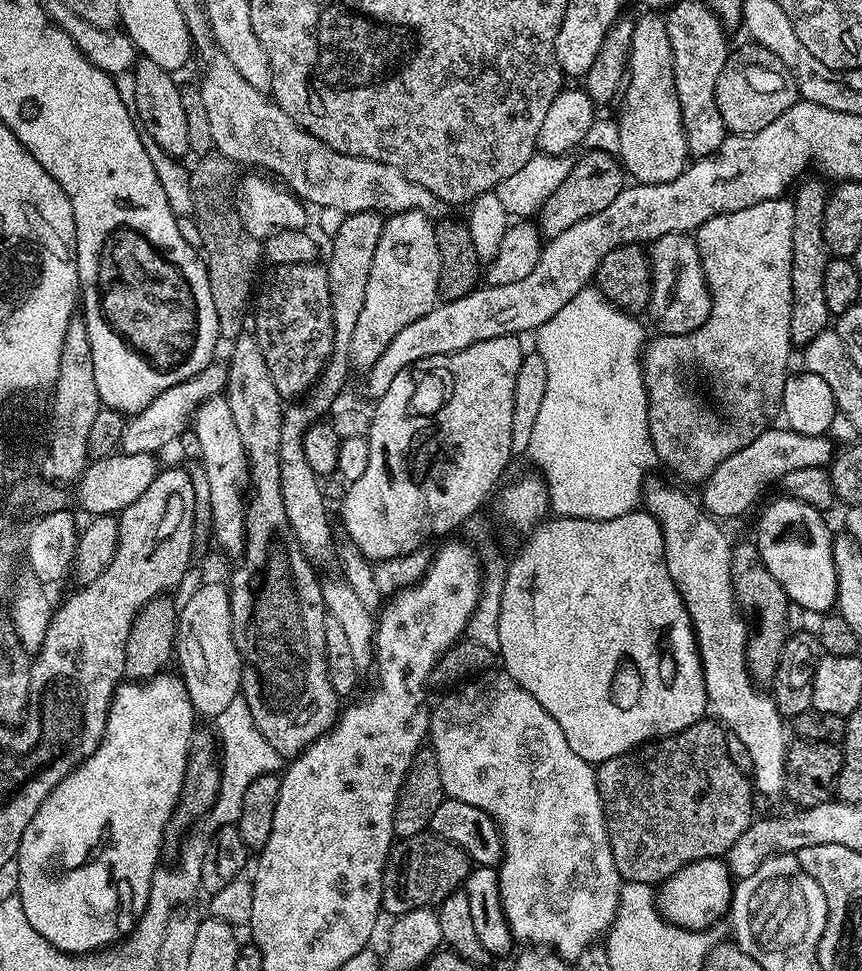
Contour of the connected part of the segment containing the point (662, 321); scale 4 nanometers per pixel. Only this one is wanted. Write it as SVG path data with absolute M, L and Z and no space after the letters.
M687 232L662 234L662 238L651 241L652 293L647 315L652 316L659 331L666 336L689 336L706 318L710 318L710 290L695 239Z

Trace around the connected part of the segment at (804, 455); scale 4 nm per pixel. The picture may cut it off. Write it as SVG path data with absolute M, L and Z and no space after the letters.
M773 426L758 434L745 448L739 448L730 458L723 460L714 474L703 481L702 507L713 517L740 516L760 495L767 484L779 481L790 470L825 467L833 459L832 444L827 435L798 434L787 426Z

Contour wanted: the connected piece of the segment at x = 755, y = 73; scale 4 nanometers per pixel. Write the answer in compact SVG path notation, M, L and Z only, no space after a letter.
M759 46L747 47L737 52L736 49L729 51L726 66L722 66L722 74L718 74L716 83L718 114L722 114L722 122L729 133L738 136L749 136L762 130L762 126L770 126L778 114L798 99L796 83L790 70L782 66L782 58L774 58L770 50Z

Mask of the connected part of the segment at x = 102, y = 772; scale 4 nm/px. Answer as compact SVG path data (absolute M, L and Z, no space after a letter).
M165 670L151 680L139 682L121 682L112 695L110 710L106 718L106 730L100 745L94 752L87 756L38 806L38 814L30 818L30 826L26 826L26 834L22 834L22 842L16 851L18 864L18 884L15 895L20 897L22 910L26 910L26 919L46 942L53 944L59 952L69 954L91 954L97 950L107 949L117 942L125 939L128 933L140 921L146 902L150 898L150 882L156 873L160 860L160 846L164 842L164 830L168 826L168 818L177 809L180 791L184 788L184 774L188 769L188 750L192 747L194 729L197 727L198 713L190 702L190 694L186 690L183 680L179 675Z

